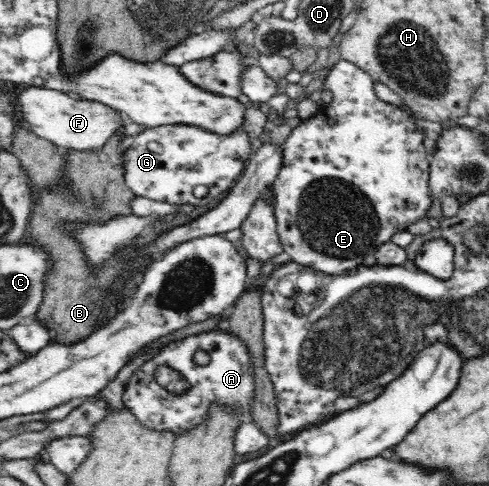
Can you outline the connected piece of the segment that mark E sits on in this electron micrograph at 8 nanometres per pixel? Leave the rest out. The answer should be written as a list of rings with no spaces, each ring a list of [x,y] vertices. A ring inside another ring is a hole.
[[[339,59],[329,71],[329,75],[325,77],[324,88],[333,93],[333,101],[323,105],[311,118],[304,119],[300,126],[293,129],[291,135],[285,140],[282,145],[282,165],[271,186],[271,191],[277,199],[273,207],[276,231],[284,251],[289,254],[292,262],[296,262],[313,272],[335,275],[353,269],[359,264],[373,264],[373,262],[364,262],[364,256],[373,254],[393,234],[405,231],[409,224],[425,217],[426,211],[432,204],[428,187],[430,159],[425,150],[425,130],[413,119],[417,116],[416,113],[413,110],[407,110],[407,108],[401,108],[397,104],[389,104],[389,102],[383,102],[377,98],[374,92],[374,81],[367,75],[367,72],[363,72],[350,62]]]

